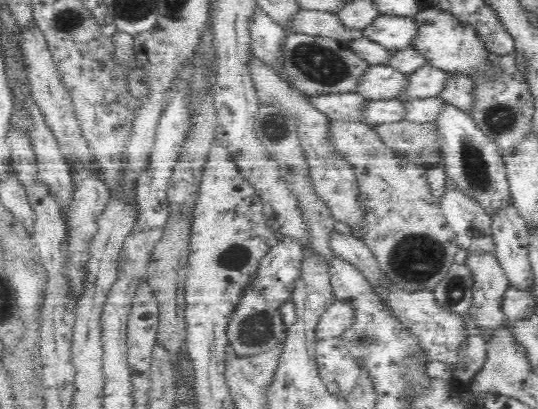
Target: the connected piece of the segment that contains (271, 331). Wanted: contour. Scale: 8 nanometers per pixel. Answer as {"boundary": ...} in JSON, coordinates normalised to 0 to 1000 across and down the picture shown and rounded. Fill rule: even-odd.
{"boundary":[[[528,577],[485,638],[476,692],[452,721],[424,797],[422,822],[441,868],[480,875],[493,856],[504,856],[511,841],[532,829],[530,797],[515,753],[543,729],[550,682],[559,675],[559,645],[569,628],[565,604],[563,589]]]}

